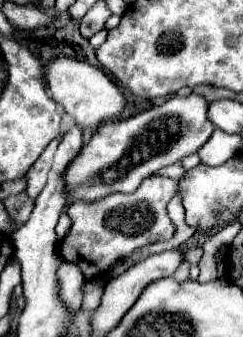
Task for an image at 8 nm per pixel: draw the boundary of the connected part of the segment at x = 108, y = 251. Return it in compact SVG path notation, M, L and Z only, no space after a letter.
M150 176L132 194L114 192L96 202L72 202L66 210L72 218L72 226L66 238L60 242L62 260L80 266L84 278L94 280L106 274L114 262L132 254L134 250L152 242L170 240L174 230L170 230L166 206L176 194L176 184L178 180L166 176Z

